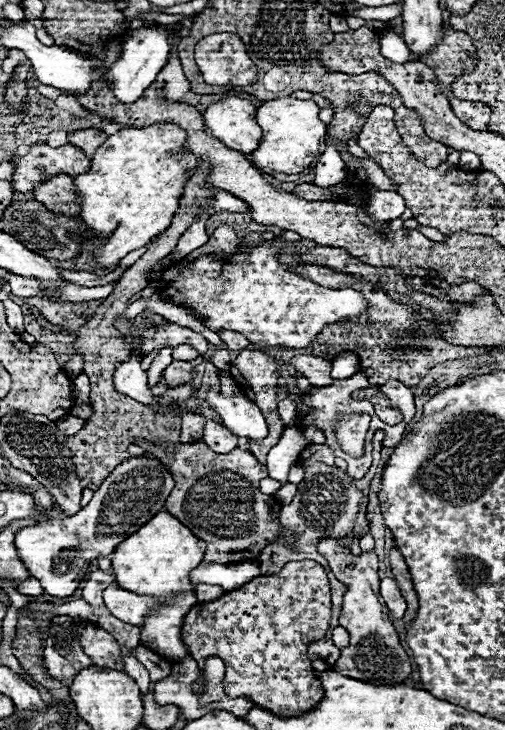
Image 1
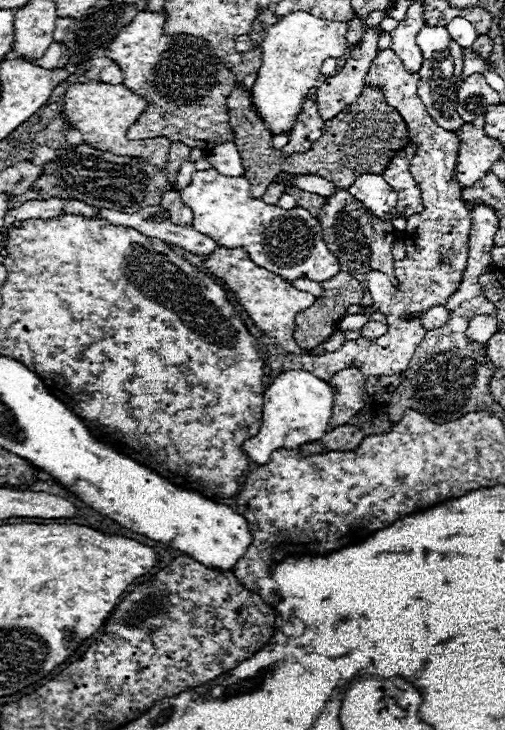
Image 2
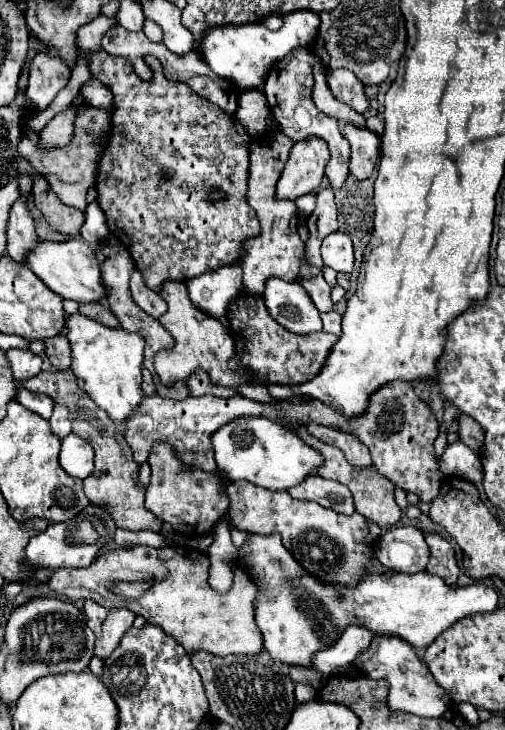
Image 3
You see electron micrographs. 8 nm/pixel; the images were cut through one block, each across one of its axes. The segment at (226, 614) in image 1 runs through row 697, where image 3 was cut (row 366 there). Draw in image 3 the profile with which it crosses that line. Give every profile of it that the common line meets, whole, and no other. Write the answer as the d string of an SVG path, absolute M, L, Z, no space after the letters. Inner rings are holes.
M240 292L240 296L236 296L230 302L226 318L230 322L230 336L242 342L242 344L236 344L236 352L228 360L230 368L236 372L244 368L246 372L250 372L246 382L258 382L264 386L270 386L270 384L296 386L312 380L320 372L332 346L338 340L334 334L328 334L324 330L308 336L288 332L268 314L264 298L248 292Z

